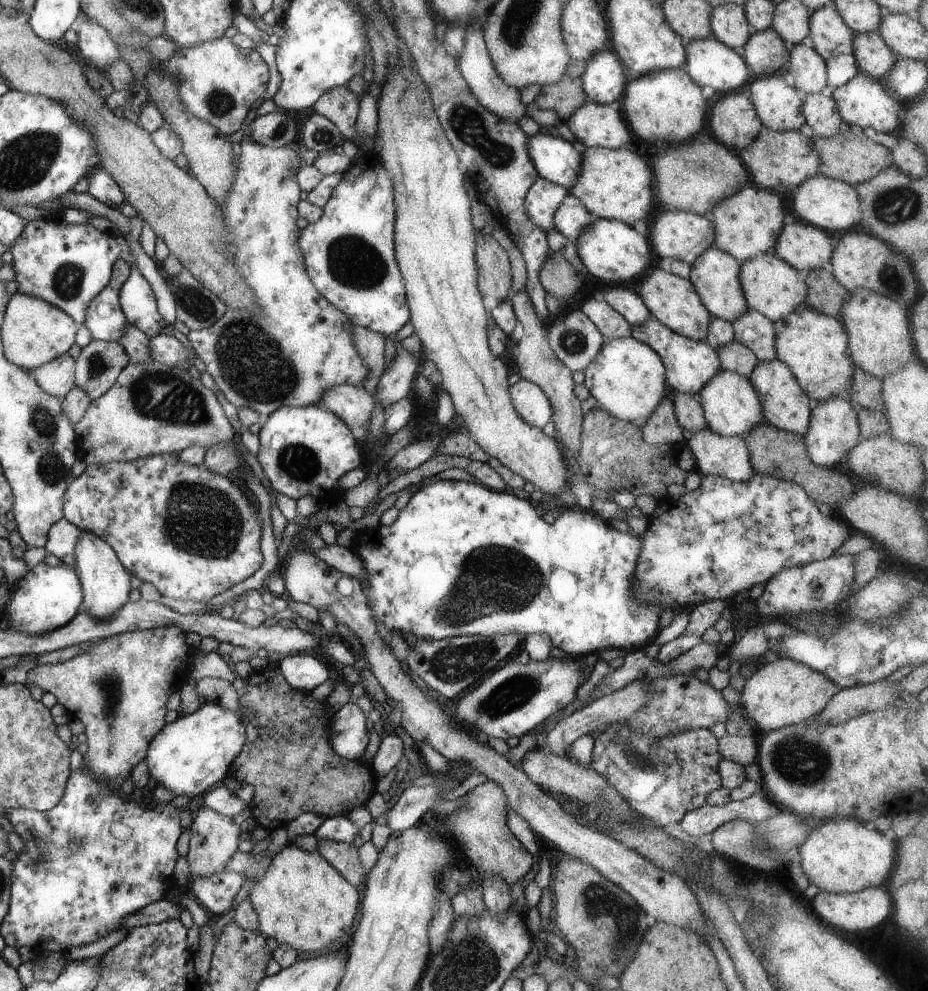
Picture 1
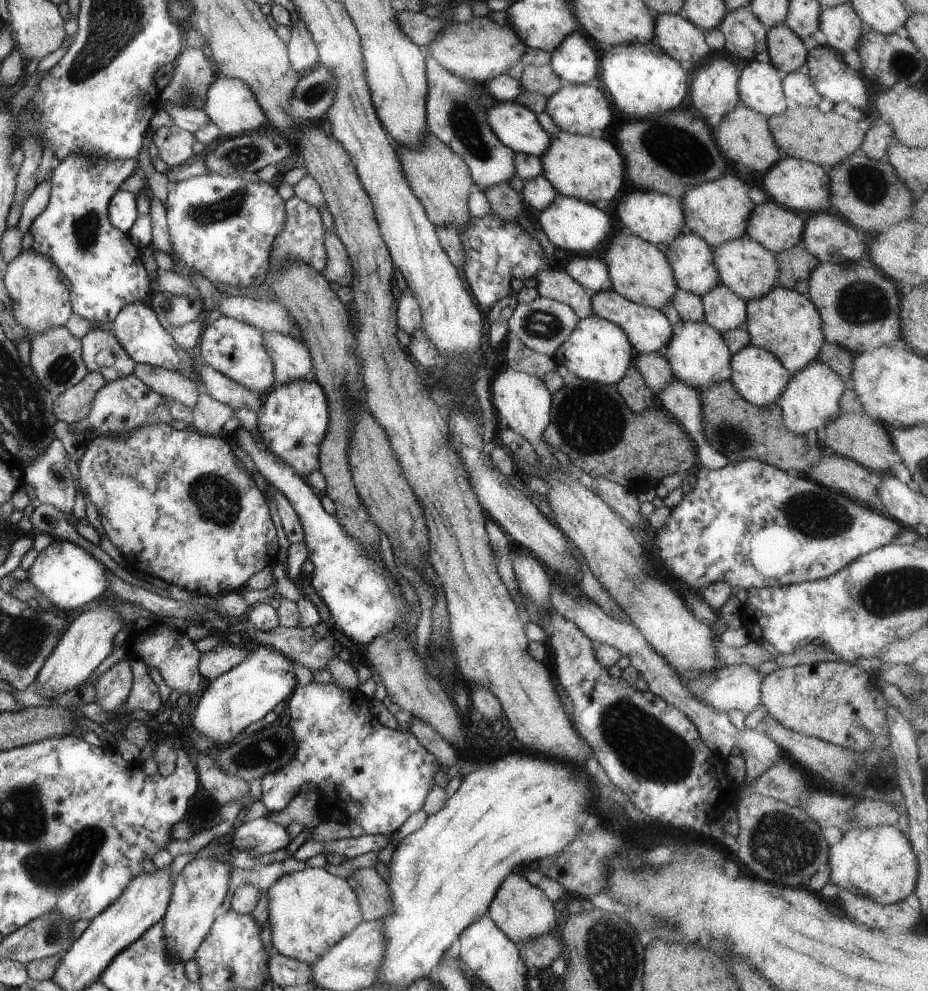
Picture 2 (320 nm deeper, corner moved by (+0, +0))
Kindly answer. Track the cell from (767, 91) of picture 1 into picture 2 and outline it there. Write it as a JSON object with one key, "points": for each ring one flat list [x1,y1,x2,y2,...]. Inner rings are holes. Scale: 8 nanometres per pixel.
{"points":[[747,62,740,71,738,92,740,104,763,114,766,118,779,115,791,107,782,86,784,71,778,70,771,62]]}

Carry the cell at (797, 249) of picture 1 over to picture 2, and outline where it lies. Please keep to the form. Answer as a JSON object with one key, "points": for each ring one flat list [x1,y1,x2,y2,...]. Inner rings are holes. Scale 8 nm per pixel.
{"points":[[772,200,756,205,747,220,746,234,778,254,800,244,805,216]]}

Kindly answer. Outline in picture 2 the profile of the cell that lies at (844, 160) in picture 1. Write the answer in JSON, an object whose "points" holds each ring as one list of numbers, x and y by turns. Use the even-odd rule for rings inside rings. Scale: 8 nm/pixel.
{"points":[[791,105,783,113,769,116,767,121,782,158,804,159,825,168,841,163,847,156,859,152,865,135,854,124,854,120,834,111,822,112,819,107]]}

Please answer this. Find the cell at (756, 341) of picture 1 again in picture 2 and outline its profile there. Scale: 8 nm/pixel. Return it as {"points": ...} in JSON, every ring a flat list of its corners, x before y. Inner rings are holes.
{"points":[[720,283,701,296,704,321,724,334,734,328,745,328,747,302]]}

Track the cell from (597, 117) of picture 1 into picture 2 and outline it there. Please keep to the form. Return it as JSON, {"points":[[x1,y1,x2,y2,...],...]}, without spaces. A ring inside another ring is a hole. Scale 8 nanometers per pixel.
{"points":[[598,81,586,84,567,83,557,93,547,97,545,111,560,131,579,135,602,134,612,120,610,99]]}

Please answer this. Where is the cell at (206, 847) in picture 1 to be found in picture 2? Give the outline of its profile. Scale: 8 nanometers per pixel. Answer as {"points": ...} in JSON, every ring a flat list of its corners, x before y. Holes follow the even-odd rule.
{"points":[[217,857,196,858,184,866,175,878,164,921,165,945,174,961,186,964,195,957,196,949,208,936,215,918,221,912,224,899,230,892,232,865,221,863]]}

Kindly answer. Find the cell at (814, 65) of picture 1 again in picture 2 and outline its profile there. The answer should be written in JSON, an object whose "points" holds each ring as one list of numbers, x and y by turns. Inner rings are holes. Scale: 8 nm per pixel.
{"points":[[784,24,768,28,767,54,769,61,778,70,788,73,804,69,808,51,803,40]]}

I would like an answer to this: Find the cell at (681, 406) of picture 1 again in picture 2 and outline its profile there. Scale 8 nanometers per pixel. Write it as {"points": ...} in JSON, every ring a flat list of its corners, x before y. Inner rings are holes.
{"points":[[635,352,634,365,655,394,663,391,663,388,674,378,673,370,662,353]]}

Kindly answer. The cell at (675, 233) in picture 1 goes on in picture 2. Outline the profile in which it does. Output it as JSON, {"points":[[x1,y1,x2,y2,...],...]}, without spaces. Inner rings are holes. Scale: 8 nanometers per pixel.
{"points":[[629,187,616,203,616,216,626,230,656,246,660,243,668,246,682,233,691,232,685,225,681,201,654,191,634,190]]}

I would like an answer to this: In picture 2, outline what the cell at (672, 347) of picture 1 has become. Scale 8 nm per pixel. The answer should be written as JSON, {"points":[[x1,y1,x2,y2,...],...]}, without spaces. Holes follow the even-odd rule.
{"points":[[613,289,601,290,591,296,594,315,617,324,627,334,630,344,638,353,662,353,670,342,673,326,660,309,653,309,624,298]]}

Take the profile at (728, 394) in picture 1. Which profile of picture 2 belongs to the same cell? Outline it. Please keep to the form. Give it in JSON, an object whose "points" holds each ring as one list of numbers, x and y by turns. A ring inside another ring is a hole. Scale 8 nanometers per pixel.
{"points":[[682,320,678,324,673,324,670,342,662,350,662,354,668,360,675,377,693,386,698,392,708,385,712,386,731,378,730,349,724,343,721,332,706,321]]}

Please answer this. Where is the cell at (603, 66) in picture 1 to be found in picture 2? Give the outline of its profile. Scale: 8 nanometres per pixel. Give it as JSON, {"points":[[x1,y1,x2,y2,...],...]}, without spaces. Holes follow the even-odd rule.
{"points":[[575,33,569,34,551,52,549,65,554,74,570,84,596,82,599,76,599,54,597,46,592,46,589,38]]}

